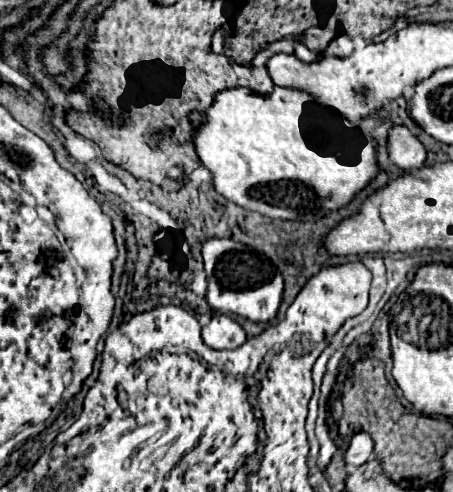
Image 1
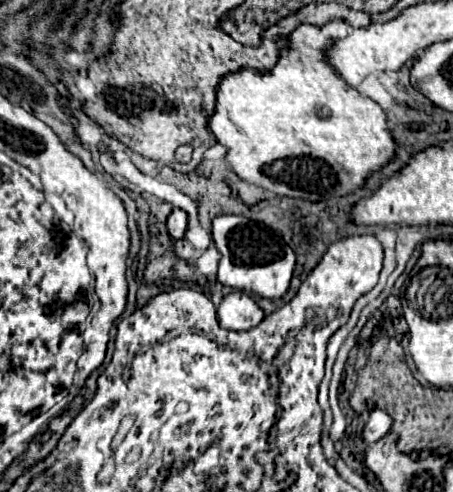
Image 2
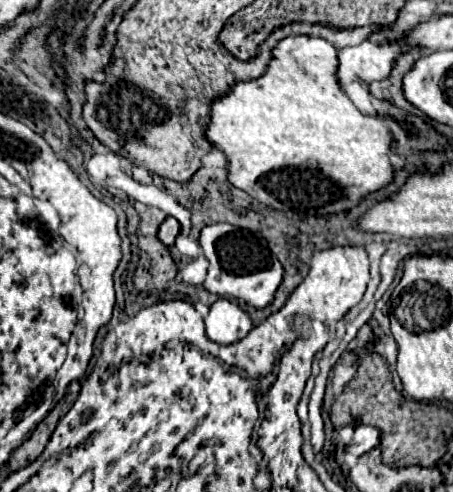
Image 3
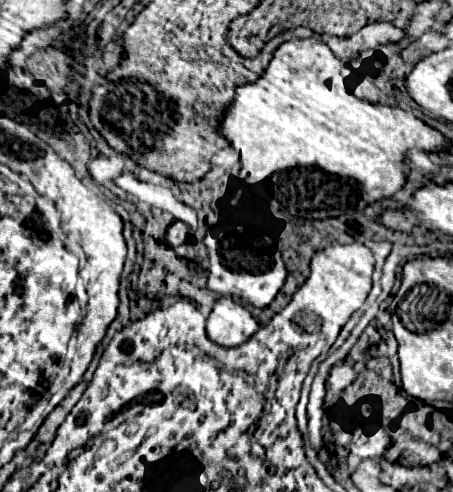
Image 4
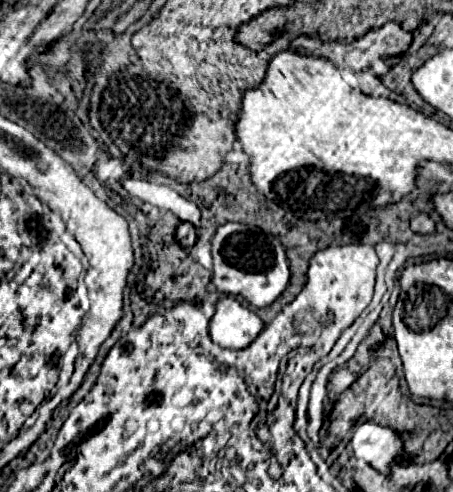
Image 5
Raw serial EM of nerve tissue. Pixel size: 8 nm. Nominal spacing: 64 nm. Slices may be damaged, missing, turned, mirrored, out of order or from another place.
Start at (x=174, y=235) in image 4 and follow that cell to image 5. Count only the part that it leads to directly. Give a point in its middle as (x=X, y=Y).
(x=187, y=235)

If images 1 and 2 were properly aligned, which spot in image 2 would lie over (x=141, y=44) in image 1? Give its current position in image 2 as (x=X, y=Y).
(x=142, y=25)

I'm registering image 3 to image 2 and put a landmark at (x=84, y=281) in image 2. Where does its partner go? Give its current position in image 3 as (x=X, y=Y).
(x=68, y=287)

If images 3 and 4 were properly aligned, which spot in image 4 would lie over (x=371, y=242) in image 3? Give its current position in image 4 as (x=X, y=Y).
(x=371, y=242)

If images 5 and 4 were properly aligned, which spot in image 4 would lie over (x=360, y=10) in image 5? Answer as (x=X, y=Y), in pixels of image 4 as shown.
(x=360, y=10)

